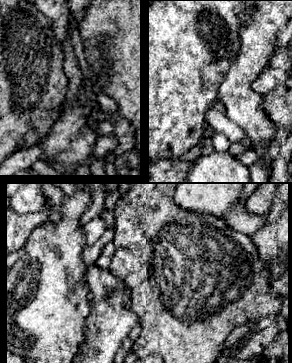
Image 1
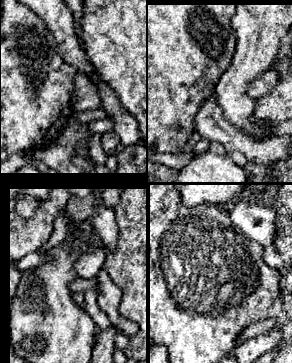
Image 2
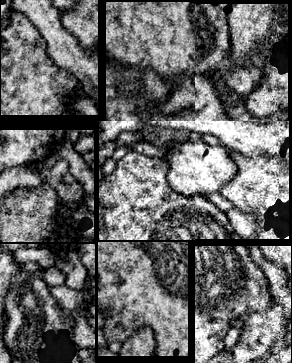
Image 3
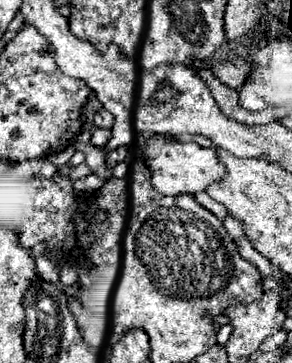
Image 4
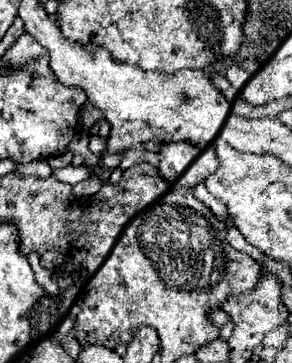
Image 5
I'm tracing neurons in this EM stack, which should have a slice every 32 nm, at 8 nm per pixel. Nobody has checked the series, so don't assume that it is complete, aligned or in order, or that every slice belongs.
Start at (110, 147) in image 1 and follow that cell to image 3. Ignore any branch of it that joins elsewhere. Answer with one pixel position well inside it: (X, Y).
(106, 151)

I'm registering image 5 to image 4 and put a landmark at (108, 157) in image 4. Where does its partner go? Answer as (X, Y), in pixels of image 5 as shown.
(106, 162)

